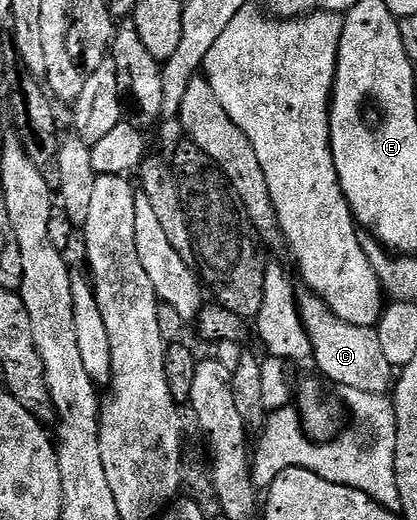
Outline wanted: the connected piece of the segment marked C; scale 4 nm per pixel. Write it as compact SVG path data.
M309 291L303 294L297 298L296 304L306 337L310 341L313 364L316 363L321 373L338 384L339 388L389 394L396 381L396 369L384 355L377 328L344 323L322 297Z

